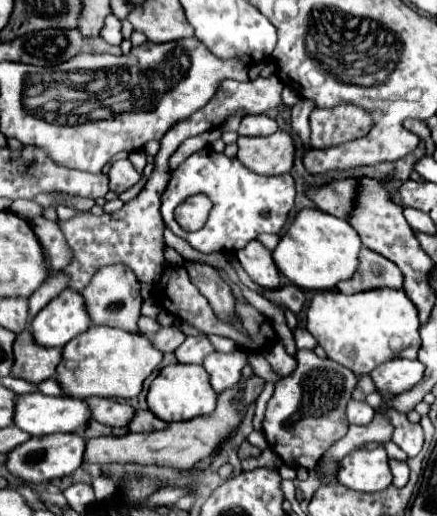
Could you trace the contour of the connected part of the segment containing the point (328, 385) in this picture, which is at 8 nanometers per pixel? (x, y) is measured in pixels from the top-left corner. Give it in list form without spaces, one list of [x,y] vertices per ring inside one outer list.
[[[299,349],[295,359],[297,369],[275,385],[275,393],[267,403],[263,433],[269,447],[283,459],[283,463],[295,469],[313,469],[319,457],[347,433],[349,423],[345,409],[353,389],[357,387],[359,375],[347,367],[341,367],[337,361],[317,357],[311,349]]]

